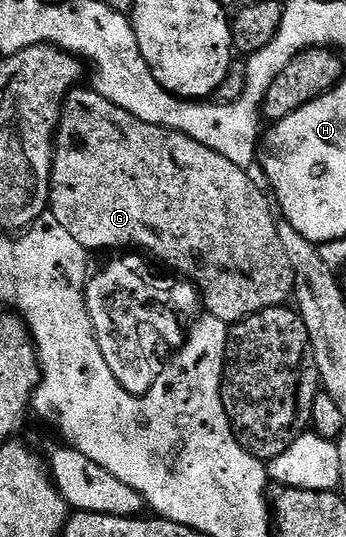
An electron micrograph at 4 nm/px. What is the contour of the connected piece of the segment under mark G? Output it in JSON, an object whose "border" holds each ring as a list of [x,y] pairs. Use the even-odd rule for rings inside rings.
{"border":[[[82,88],[71,89],[63,101],[62,115],[54,139],[55,155],[54,166],[50,169],[48,211],[54,216],[56,223],[60,223],[60,227],[65,227],[68,230],[68,235],[72,235],[72,239],[76,239],[76,243],[80,243],[88,251],[94,251],[94,249],[141,251],[147,258],[157,262],[159,266],[161,266],[160,264],[167,265],[171,269],[167,269],[171,274],[190,282],[198,290],[198,296],[205,312],[211,317],[220,319],[228,327],[236,324],[237,321],[248,319],[268,307],[286,305],[291,300],[294,291],[294,272],[282,246],[278,230],[280,221],[272,208],[271,198],[267,196],[264,189],[264,194],[262,194],[261,187],[250,178],[251,174],[245,169],[236,167],[236,163],[232,163],[232,159],[224,159],[224,155],[216,155],[216,151],[212,151],[212,147],[204,147],[204,143],[196,143],[196,139],[192,139],[180,131],[144,123],[140,119],[136,119],[136,115],[128,115],[128,111],[124,111],[124,107],[116,107],[116,103],[104,99],[104,95],[97,93],[94,88]]]}

